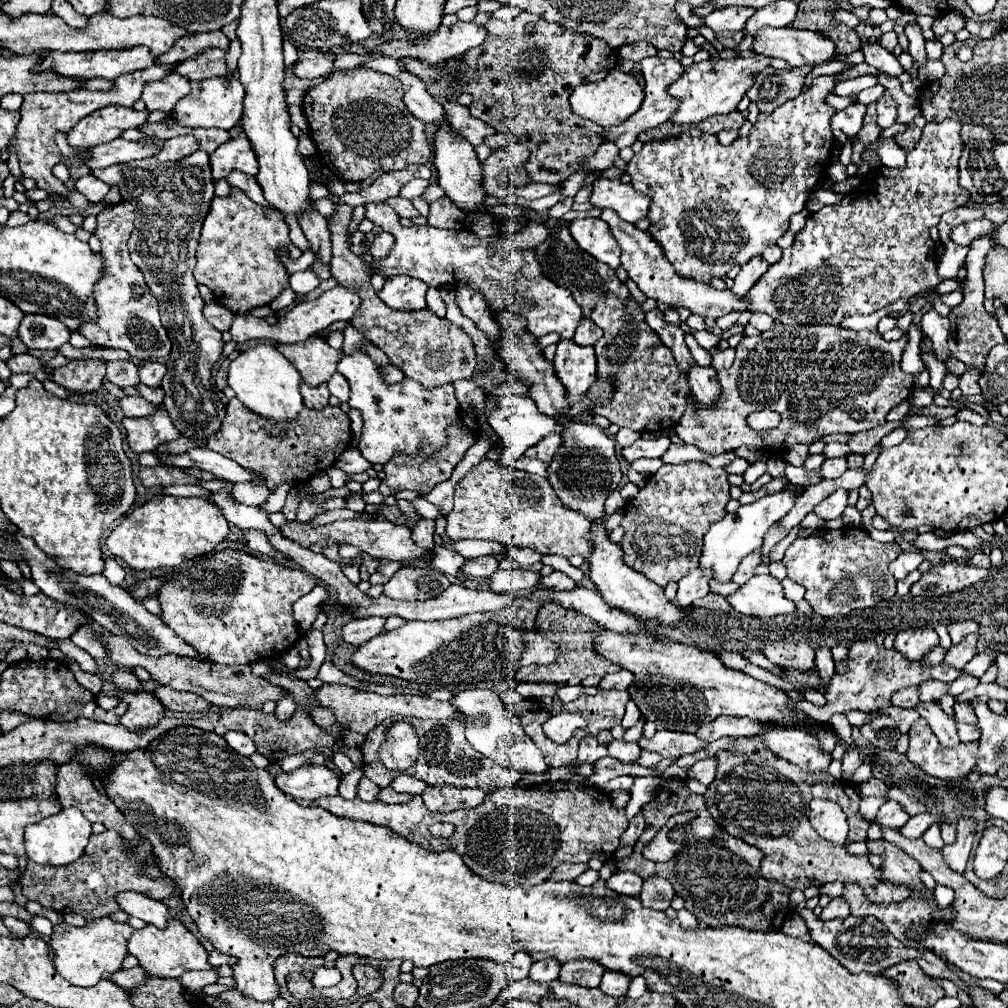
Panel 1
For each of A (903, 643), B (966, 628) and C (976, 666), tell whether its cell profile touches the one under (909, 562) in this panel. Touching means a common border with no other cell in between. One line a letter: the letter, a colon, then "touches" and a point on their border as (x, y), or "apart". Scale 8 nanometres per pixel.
A: apart
B: apart
C: apart

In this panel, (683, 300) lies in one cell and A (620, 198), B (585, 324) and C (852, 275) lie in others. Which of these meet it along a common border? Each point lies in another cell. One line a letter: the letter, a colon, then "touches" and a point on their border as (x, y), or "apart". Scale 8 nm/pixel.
A: touches (618, 215)
B: apart
C: touches (746, 303)

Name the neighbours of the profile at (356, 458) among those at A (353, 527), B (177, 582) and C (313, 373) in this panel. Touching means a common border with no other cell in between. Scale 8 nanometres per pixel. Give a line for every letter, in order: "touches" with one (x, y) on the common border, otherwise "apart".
A: apart
B: apart
C: apart

